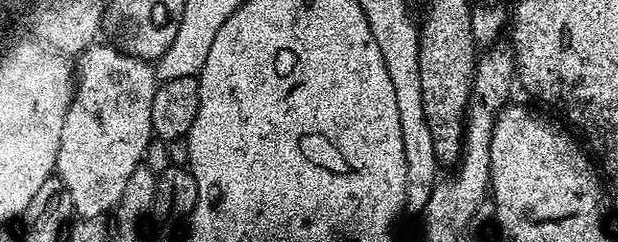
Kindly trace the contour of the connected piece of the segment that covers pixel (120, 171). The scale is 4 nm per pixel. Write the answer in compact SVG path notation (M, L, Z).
M94 45L88 47L76 64L75 90L73 92L73 99L70 101L70 107L67 109L67 115L63 120L63 131L59 140L58 161L55 172L56 178L63 181L67 193L71 193L74 212L76 212L81 219L101 219L105 217L105 214L107 214L109 210L110 214L110 212L120 204L121 198L123 197L123 189L127 189L127 181L131 181L131 173L135 173L135 169L142 166L147 145L154 138L151 107L155 101L155 93L159 86L156 70L154 70L146 60L137 59L135 56L126 54L125 51L118 49L116 46L101 46L102 45Z

